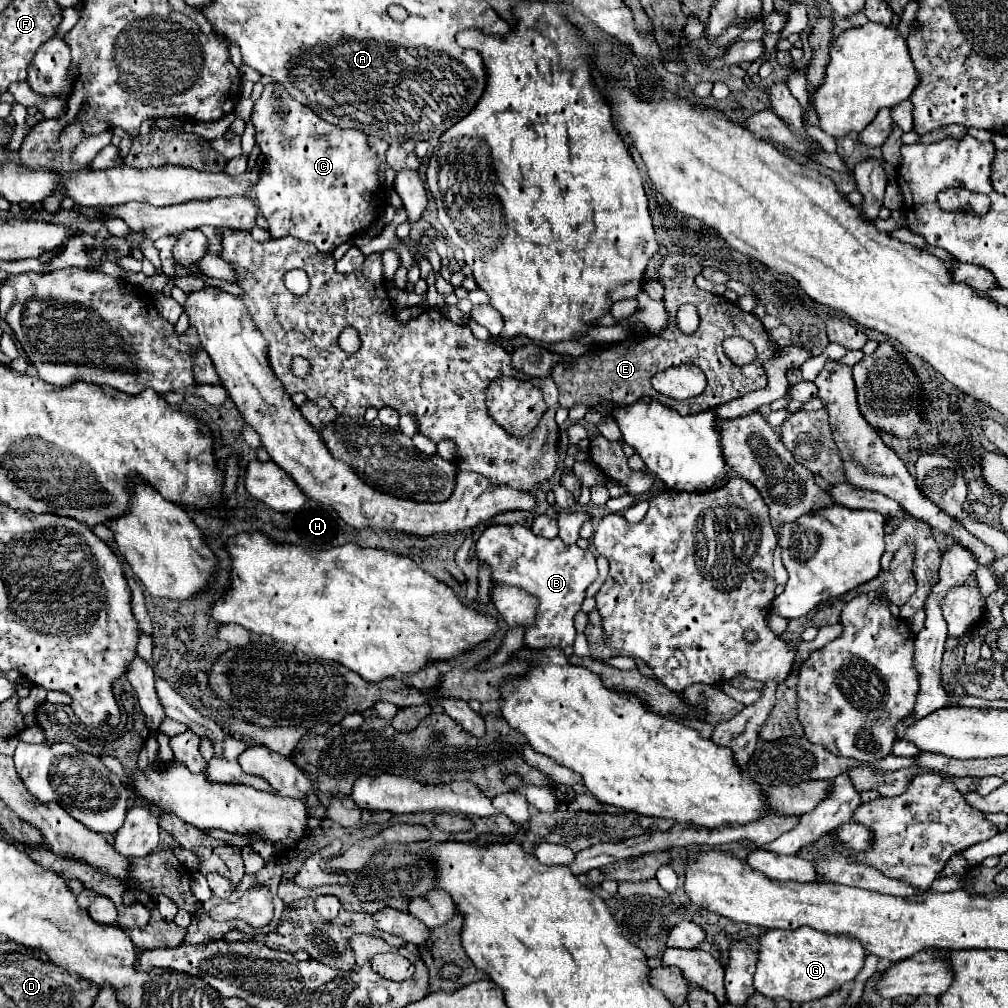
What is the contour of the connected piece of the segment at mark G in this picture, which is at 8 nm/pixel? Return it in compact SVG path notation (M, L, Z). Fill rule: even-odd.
M815 928L767 930L757 936L757 952L755 990L767 998L785 998L791 1004L803 1004L839 990L861 972L865 962L865 948L861 944L847 940L847 936L827 936L827 932Z

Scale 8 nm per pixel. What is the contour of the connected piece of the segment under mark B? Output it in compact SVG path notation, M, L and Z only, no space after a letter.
M489 524L479 540L477 540L477 558L479 562L487 564L491 568L493 580L499 582L507 582L513 586L519 586L523 590L527 590L529 594L533 594L535 598L539 598L539 610L537 610L537 620L533 626L525 628L525 644L531 648L567 648L573 644L575 640L575 626L573 626L573 616L581 610L581 602L585 598L585 590L587 586L597 578L597 564L595 564L595 554L587 548L581 550L577 544L567 546L561 538L549 540L543 536L533 534L529 528L521 526L521 524Z

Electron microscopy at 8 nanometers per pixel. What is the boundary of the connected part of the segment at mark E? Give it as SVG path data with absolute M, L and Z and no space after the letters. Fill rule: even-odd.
M669 256L659 268L659 280L665 284L665 308L669 312L667 328L661 334L645 334L639 338L627 338L623 342L611 344L609 348L595 348L595 352L589 356L573 358L573 368L565 368L557 364L551 376L559 388L559 406L567 410L573 404L583 404L587 408L593 408L599 402L609 402L615 406L629 406L641 398L651 398L685 416L685 414L717 408L753 390L765 388L767 374L765 374L765 368L761 366L765 364L765 360L777 356L779 346L769 340L767 330L763 328L761 320L755 314L743 312L737 304L725 300L723 296L715 296L711 292L699 290L693 282L693 278L699 272L701 272L701 264L697 260L687 258L687 256ZM679 262L685 268L683 272L677 272ZM683 302L691 302L699 312L699 328L693 334L685 334L677 326L677 310ZM729 336L741 336L755 346L757 354L755 354L755 360L749 364L749 368L737 368L723 352L721 344ZM681 364L695 364L705 372L707 376L705 392L683 402L655 392L651 386L653 374L663 372L671 366L681 366Z

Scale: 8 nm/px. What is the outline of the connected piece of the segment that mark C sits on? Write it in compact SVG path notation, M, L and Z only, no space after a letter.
M267 84L263 94L255 102L251 122L255 128L255 140L265 156L265 164L259 176L257 200L263 216L269 222L271 238L293 236L315 244L319 252L333 252L339 244L363 234L385 210L387 194L379 182L379 160L367 144L367 136L355 130L343 130L321 120L311 108L299 104L279 84Z

